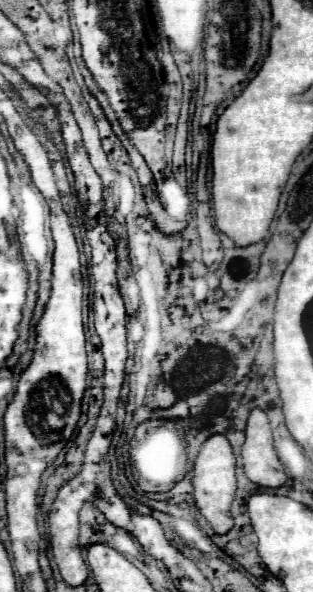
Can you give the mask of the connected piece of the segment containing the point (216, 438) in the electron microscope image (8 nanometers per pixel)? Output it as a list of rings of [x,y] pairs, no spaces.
[[[220,433],[208,437],[194,461],[194,499],[196,505],[200,509],[200,513],[208,519],[208,523],[212,525],[212,529],[216,533],[228,533],[234,525],[232,515],[230,515],[230,507],[236,495],[236,459],[228,439]]]

